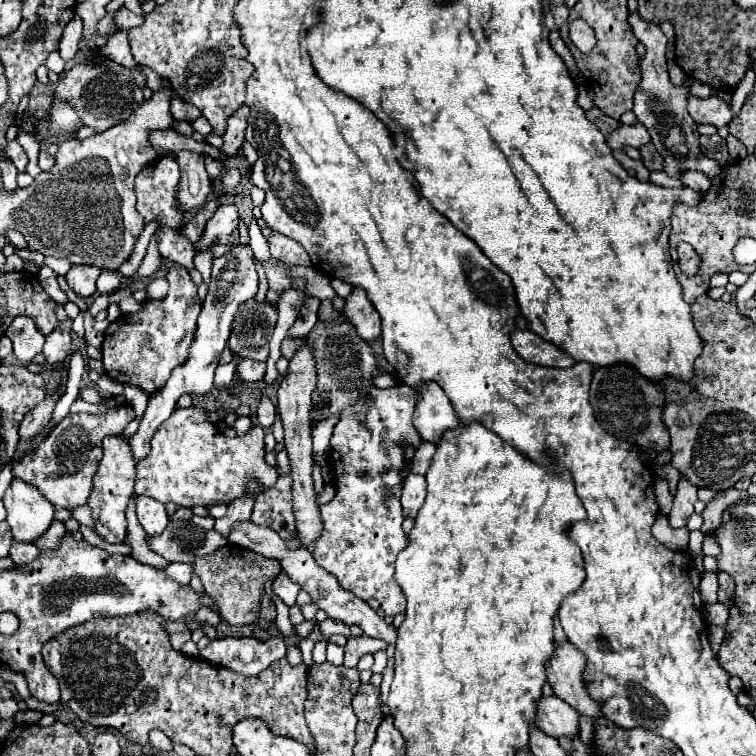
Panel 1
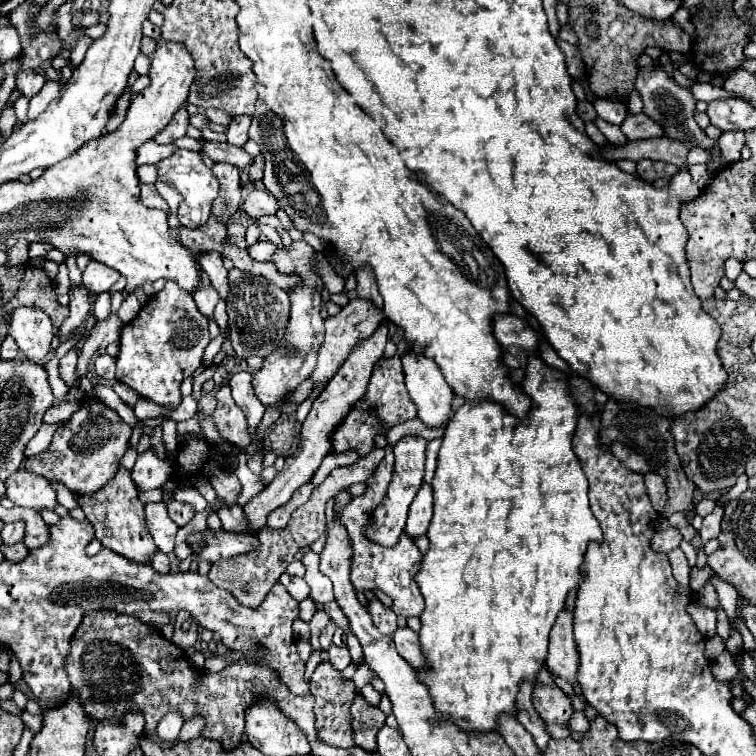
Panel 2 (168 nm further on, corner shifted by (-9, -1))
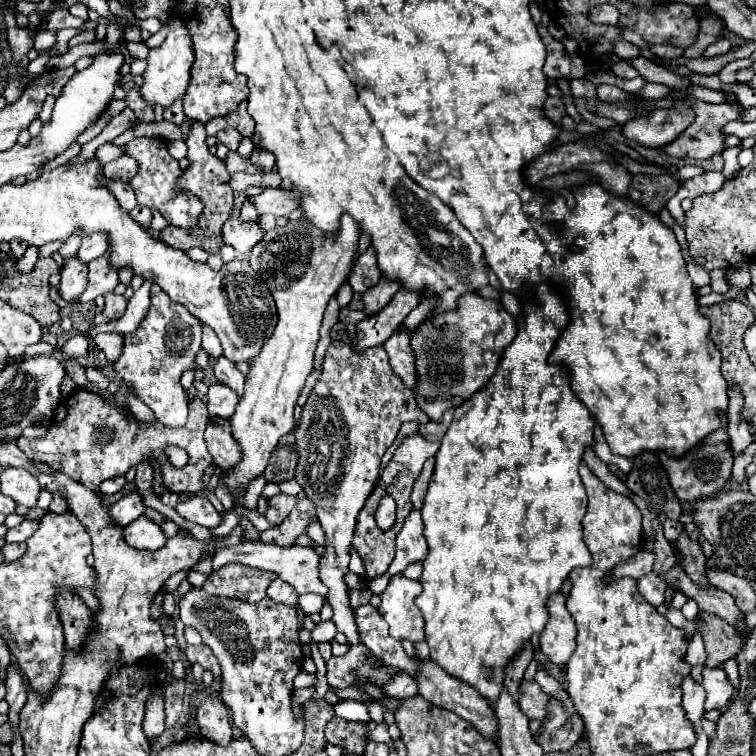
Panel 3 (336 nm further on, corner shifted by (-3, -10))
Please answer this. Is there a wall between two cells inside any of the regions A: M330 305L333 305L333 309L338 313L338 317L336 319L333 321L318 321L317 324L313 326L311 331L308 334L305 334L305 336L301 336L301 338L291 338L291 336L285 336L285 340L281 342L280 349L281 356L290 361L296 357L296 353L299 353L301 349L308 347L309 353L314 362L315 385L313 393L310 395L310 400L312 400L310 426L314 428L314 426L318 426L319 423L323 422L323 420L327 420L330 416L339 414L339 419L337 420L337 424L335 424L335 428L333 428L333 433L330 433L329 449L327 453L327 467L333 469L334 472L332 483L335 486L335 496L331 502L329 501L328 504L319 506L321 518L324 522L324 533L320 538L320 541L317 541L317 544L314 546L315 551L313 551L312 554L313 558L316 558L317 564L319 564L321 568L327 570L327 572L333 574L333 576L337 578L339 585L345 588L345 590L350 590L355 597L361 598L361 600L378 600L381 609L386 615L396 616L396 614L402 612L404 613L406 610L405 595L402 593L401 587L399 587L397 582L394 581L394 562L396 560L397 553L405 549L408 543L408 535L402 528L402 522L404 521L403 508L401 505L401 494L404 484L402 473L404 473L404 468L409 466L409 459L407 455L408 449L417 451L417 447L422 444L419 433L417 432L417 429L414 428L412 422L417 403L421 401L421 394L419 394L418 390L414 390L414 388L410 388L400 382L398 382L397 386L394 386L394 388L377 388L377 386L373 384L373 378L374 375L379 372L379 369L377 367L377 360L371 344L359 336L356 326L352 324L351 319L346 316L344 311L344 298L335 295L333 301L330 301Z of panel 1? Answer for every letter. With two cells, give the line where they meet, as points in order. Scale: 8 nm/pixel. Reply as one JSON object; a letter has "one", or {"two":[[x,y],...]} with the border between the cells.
{"A":"one"}

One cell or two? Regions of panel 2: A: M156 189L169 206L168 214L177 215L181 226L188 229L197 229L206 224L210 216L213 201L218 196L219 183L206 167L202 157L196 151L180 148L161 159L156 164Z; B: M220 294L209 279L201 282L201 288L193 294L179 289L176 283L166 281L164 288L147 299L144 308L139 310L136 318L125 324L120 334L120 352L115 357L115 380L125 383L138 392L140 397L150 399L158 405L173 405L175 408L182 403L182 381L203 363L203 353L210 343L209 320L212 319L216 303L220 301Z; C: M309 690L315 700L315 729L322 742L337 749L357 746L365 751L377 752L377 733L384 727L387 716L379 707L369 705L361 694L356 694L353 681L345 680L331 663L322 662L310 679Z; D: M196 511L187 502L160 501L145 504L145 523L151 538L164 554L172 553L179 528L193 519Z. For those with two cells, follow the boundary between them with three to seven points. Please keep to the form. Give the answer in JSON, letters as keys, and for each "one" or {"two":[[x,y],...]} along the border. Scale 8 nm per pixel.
{"A":{"two":[[157,180],[167,182],[181,197],[176,210],[177,214]]},"B":{"two":[[193,294],[192,298],[195,305],[209,319]]},"C":{"two":[[357,694],[349,707],[350,731],[355,745]]},"D":{"two":[[167,501],[167,514],[178,528]]}}

